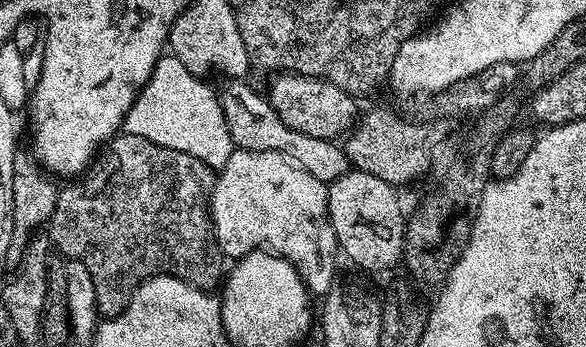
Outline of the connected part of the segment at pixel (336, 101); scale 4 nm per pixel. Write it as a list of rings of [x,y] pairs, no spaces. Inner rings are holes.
[[[280,72],[275,75],[272,87],[266,90],[266,97],[271,102],[278,120],[294,132],[306,132],[306,136],[340,140],[355,127],[357,99],[347,94],[342,88],[330,84],[326,78],[307,78],[304,74]]]

